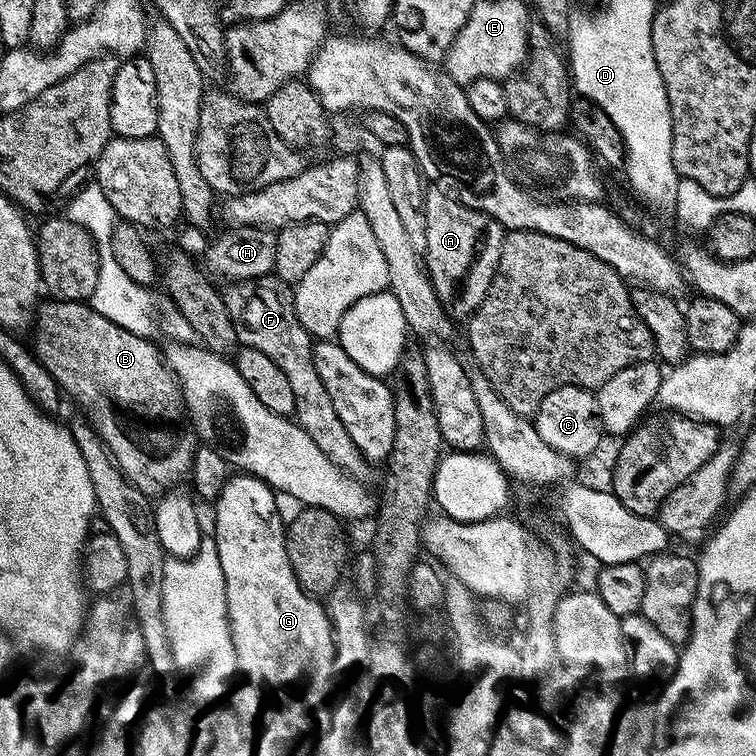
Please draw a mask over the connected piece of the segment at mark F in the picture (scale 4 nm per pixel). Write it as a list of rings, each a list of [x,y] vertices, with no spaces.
[[[271,275],[264,276],[261,280],[229,283],[223,289],[222,295],[226,302],[226,310],[234,322],[237,341],[245,348],[262,350],[262,354],[266,354],[266,358],[270,358],[270,362],[274,362],[274,366],[278,366],[282,370],[282,374],[286,374],[294,393],[296,423],[302,430],[306,430],[306,434],[310,434],[310,438],[314,438],[318,450],[322,450],[322,454],[326,454],[326,458],[330,458],[342,471],[350,474],[356,480],[371,485],[375,467],[371,461],[365,459],[361,451],[354,445],[350,434],[347,434],[346,426],[342,426],[342,418],[338,418],[338,410],[334,410],[334,402],[330,399],[330,393],[326,391],[326,386],[322,386],[322,378],[318,378],[318,370],[314,370],[314,358],[312,357],[314,337],[305,330],[302,322],[298,322],[298,314],[292,301],[293,289],[284,281],[276,279],[275,275]]]

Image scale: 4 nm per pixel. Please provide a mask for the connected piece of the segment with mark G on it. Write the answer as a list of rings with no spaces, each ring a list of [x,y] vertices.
[[[232,474],[214,501],[214,537],[225,579],[239,671],[243,678],[265,690],[296,680],[296,672],[304,672],[304,668],[308,668],[308,676],[316,684],[328,672],[328,656],[336,656],[336,648],[328,648],[328,634],[332,631],[329,609],[300,588],[291,568],[286,550],[286,520],[280,517],[276,499],[274,489],[257,476]]]

